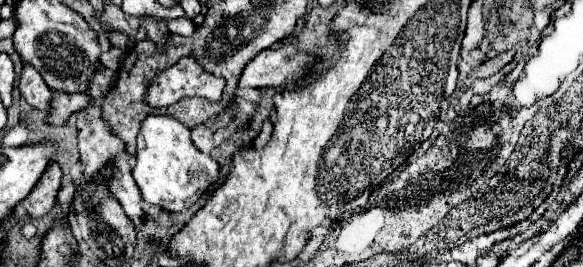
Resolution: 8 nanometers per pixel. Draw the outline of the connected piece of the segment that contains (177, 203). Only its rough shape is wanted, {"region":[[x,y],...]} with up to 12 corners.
{"region":[[147,116],[133,178],[167,212],[219,180],[173,116]]}

